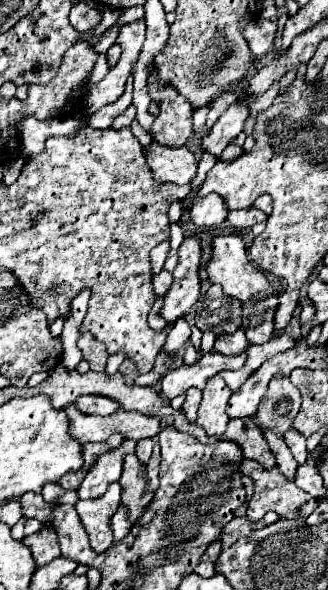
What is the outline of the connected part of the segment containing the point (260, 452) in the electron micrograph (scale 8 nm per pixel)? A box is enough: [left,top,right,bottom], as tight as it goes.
[218,417,276,469]

